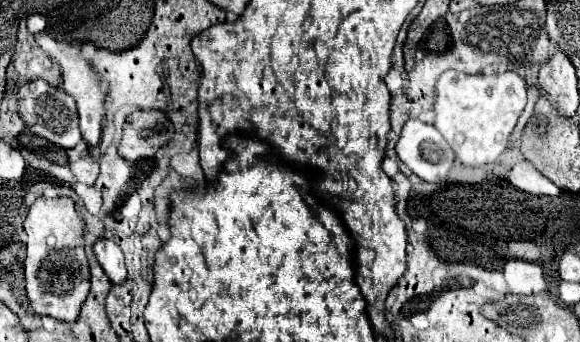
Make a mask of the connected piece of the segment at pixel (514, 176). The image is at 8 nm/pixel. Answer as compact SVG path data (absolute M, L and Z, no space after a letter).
M519 162L517 166L513 166L507 178L515 188L533 196L559 196L561 194L561 190L529 162Z

